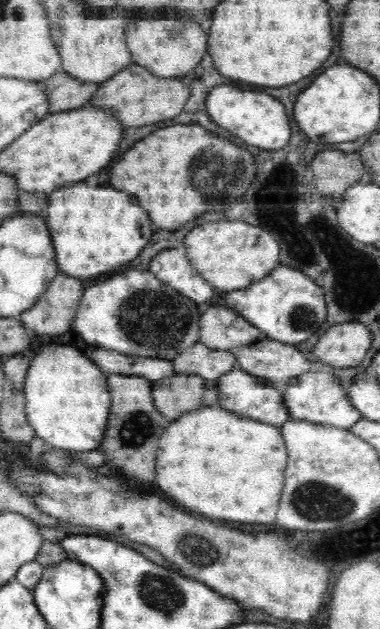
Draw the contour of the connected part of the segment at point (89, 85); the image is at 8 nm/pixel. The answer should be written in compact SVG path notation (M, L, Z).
M61 69L54 76L42 81L42 85L50 100L50 107L48 107L50 114L82 107L86 101L92 99L92 95L100 87L94 82L75 79Z

